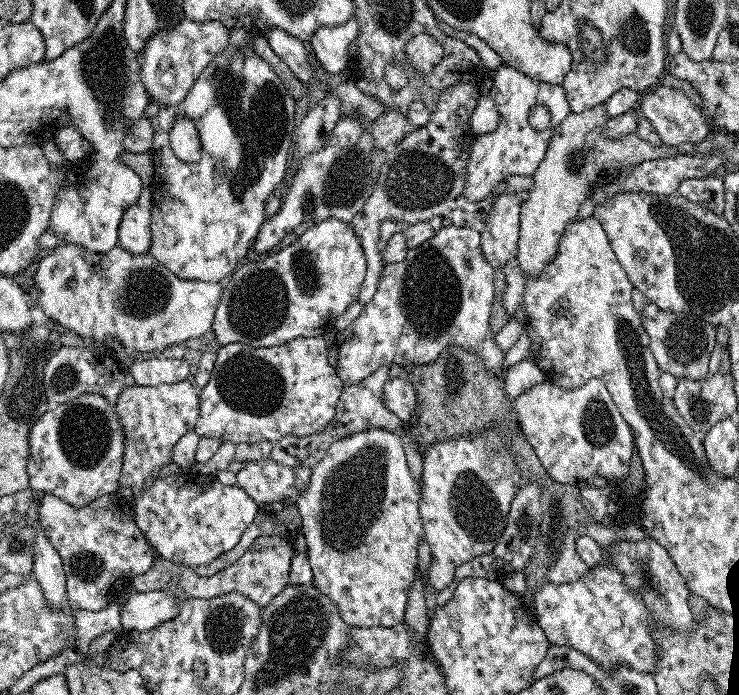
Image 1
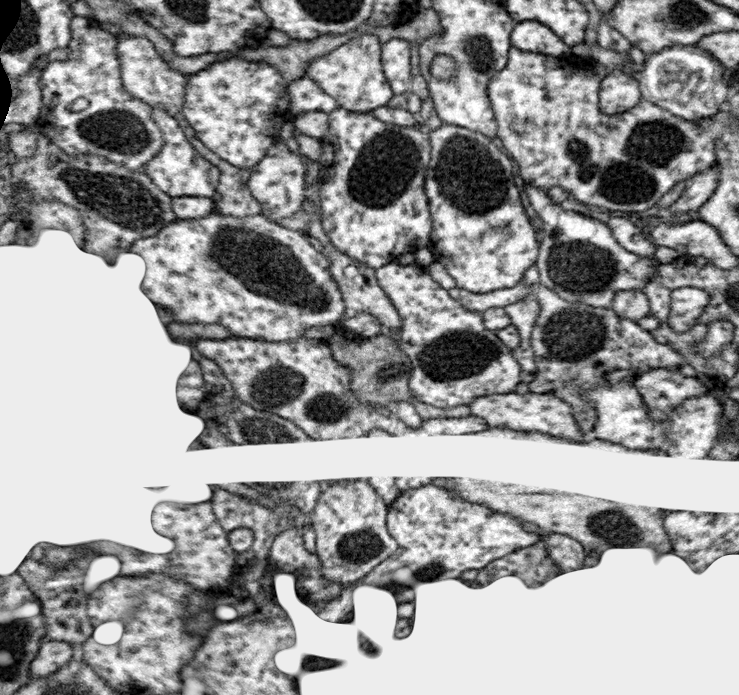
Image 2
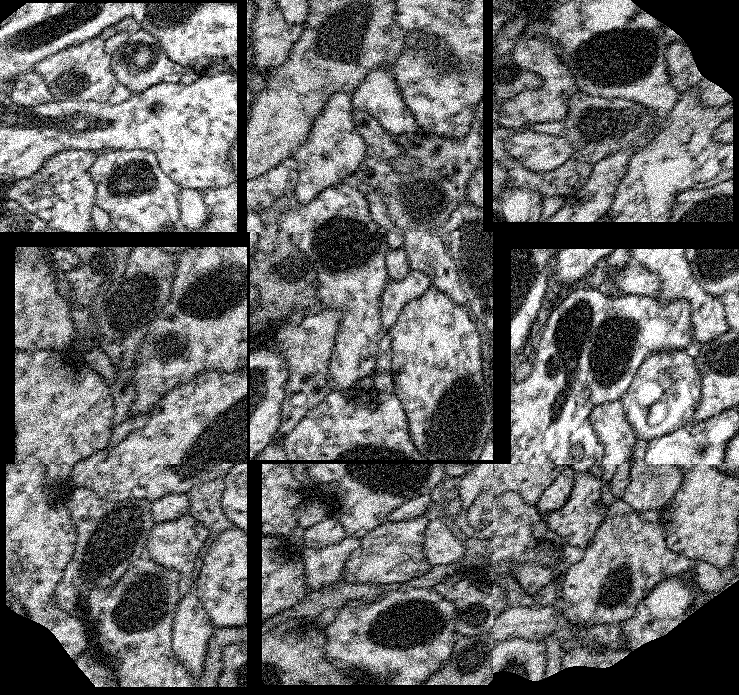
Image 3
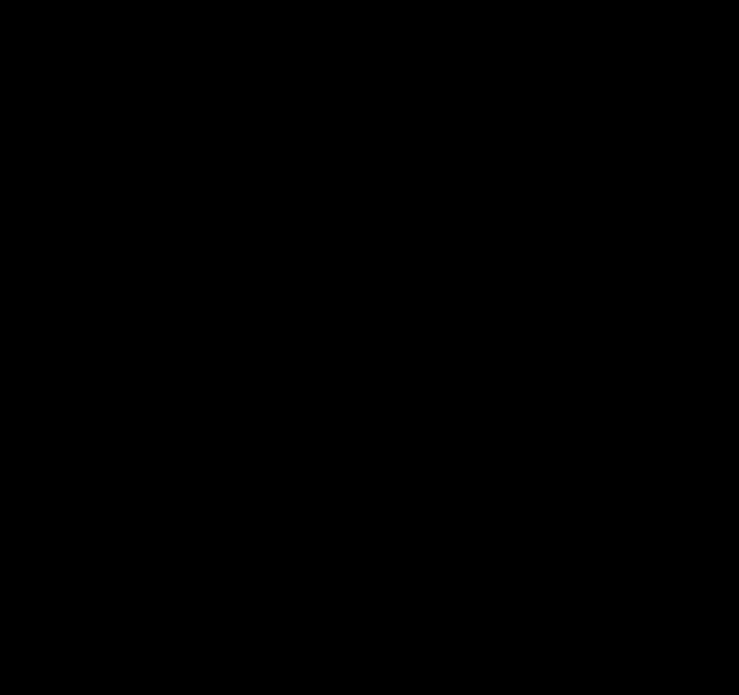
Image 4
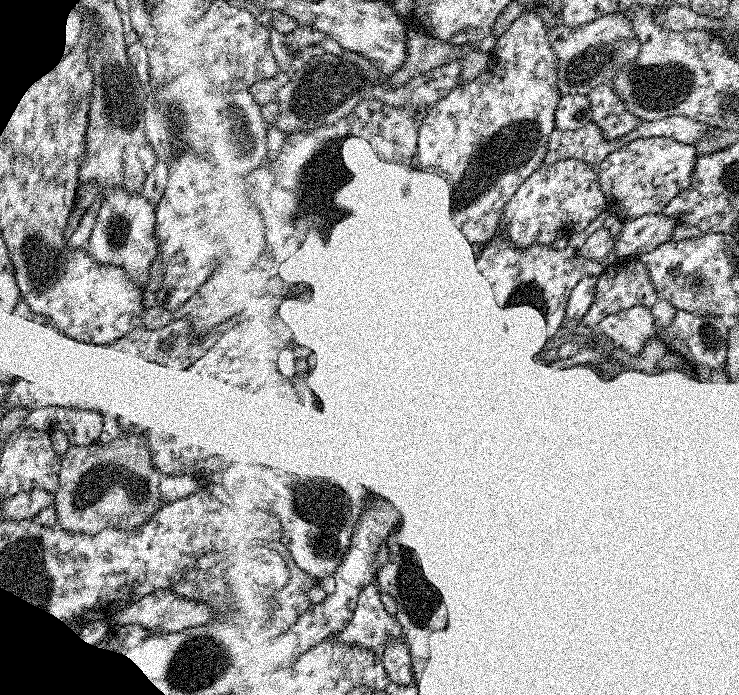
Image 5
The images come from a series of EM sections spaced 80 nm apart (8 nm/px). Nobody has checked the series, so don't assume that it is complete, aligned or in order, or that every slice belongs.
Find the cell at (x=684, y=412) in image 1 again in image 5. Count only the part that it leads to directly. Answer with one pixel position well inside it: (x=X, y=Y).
(x=117, y=142)

